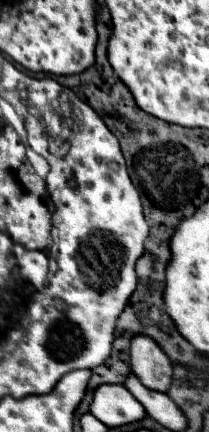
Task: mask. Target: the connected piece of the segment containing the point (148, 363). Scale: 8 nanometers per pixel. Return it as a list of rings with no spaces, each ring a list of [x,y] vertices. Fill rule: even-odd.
[[[146,334],[132,338],[130,366],[144,386],[158,392],[168,390],[172,382],[172,360],[162,352],[160,344],[154,338]]]

